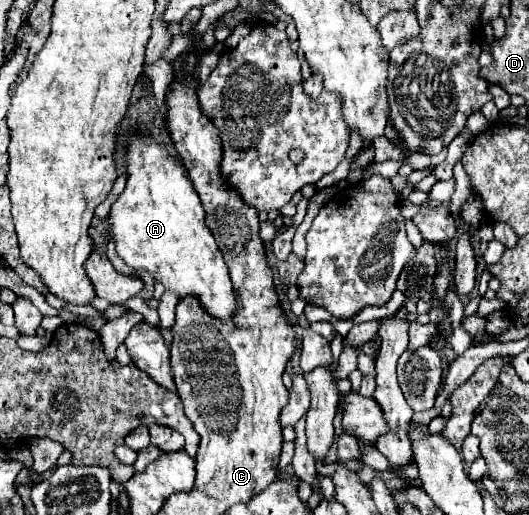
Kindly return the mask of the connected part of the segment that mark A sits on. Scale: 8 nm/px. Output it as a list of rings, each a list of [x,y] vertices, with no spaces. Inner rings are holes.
[[[134,134],[130,138],[130,154],[128,154],[128,180],[124,192],[118,196],[118,200],[112,204],[108,222],[110,232],[116,242],[118,256],[134,270],[146,270],[154,276],[156,282],[164,284],[164,288],[178,298],[196,296],[198,302],[202,302],[202,308],[222,322],[232,322],[234,310],[236,310],[236,294],[232,292],[230,274],[226,270],[226,262],[222,258],[222,252],[218,250],[218,244],[210,232],[210,228],[204,222],[204,208],[200,204],[200,198],[192,186],[192,180],[188,178],[186,170],[176,164],[176,160],[160,148],[154,140],[144,140],[140,134]]]

